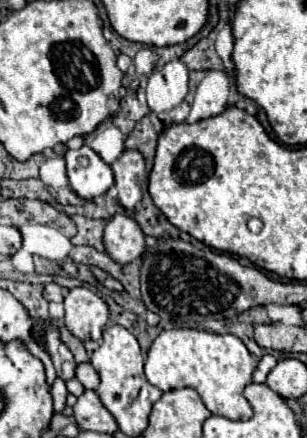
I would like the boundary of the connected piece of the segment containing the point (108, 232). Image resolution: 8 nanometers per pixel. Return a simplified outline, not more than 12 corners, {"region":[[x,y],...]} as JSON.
{"region":[[115,215],[103,233],[105,253],[119,265],[145,251],[141,227]]}

